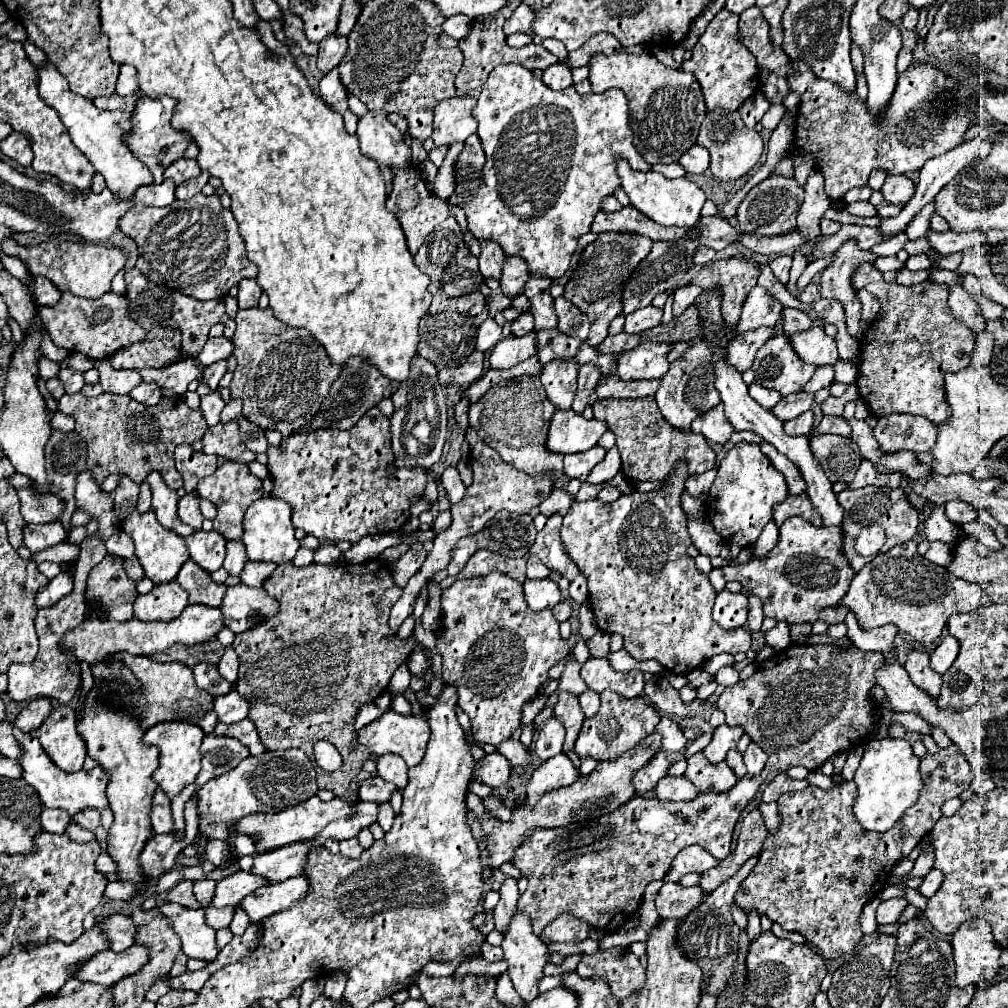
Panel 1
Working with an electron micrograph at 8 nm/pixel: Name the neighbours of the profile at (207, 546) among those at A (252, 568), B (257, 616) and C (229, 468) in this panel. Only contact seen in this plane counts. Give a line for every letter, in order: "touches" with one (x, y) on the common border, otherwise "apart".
A: apart
B: apart
C: touches (220, 534)

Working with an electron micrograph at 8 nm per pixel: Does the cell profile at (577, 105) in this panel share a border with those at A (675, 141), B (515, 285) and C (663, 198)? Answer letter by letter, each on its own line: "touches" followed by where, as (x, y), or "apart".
A: touches (628, 120)
B: touches (521, 259)
C: touches (629, 165)

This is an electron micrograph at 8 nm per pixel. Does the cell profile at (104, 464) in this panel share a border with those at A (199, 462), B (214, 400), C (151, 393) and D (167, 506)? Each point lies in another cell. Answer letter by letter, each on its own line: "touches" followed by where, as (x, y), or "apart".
A: touches (175, 464)
B: touches (204, 417)
C: touches (144, 403)
D: touches (162, 478)

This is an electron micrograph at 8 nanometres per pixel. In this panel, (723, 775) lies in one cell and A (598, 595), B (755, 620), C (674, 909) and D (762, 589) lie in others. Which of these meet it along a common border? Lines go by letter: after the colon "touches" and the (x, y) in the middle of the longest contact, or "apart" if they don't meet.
A: apart
B: apart
C: apart
D: apart

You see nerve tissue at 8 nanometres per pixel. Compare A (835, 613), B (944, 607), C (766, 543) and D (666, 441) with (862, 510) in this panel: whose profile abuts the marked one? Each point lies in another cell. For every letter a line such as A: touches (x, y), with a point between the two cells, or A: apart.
A: apart
B: touches (894, 546)
C: apart
D: apart

